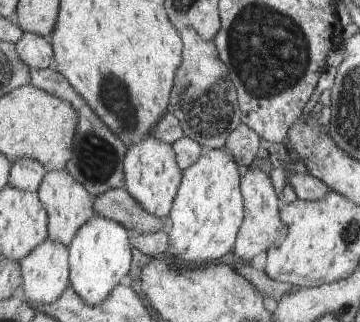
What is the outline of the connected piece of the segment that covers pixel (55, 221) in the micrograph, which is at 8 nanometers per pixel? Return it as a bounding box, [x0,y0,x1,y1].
[37,169,96,248]

